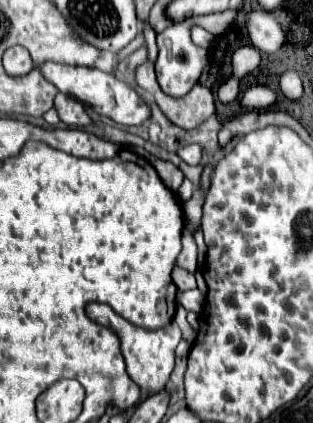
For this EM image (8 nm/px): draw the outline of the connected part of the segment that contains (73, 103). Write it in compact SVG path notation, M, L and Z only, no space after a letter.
M56 94L54 108L56 108L60 120L68 126L90 126L92 124L88 114L84 112L84 106L66 94Z

